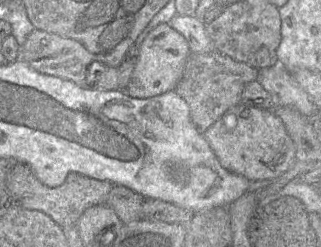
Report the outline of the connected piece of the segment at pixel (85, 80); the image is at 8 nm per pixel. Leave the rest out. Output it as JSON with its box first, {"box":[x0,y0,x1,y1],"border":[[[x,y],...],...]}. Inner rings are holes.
{"box":[19,29,118,90],"border":[[[35,29],[20,48],[19,59],[36,71],[69,80],[90,90],[117,90],[118,69],[97,60],[81,43],[57,34]]]}

